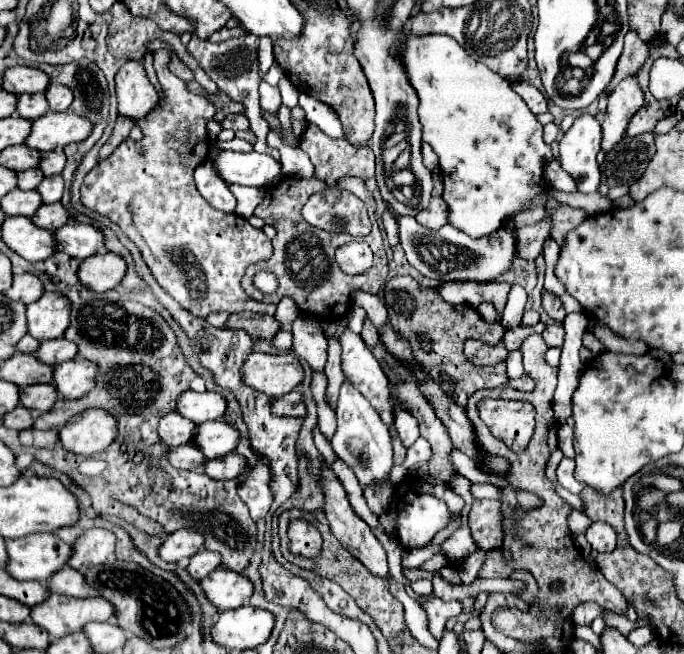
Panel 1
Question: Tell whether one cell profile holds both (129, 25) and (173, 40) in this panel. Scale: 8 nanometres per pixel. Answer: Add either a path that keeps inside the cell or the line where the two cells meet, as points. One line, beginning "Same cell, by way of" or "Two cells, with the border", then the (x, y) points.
Same cell, by way of (150, 31)

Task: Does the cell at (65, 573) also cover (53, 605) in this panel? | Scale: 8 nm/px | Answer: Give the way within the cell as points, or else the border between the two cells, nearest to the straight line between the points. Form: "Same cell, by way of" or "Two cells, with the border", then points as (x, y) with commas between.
Two cells, with the border (49, 594), (59, 594), (64, 596), (71, 596), (74, 598), (93, 598), (99, 595)

